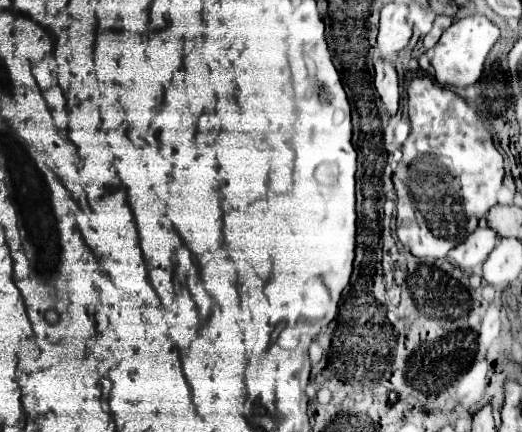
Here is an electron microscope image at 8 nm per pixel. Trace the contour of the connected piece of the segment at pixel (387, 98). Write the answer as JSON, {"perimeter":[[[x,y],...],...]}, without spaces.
{"perimeter":[[[377,59],[375,61],[375,89],[389,115],[395,115],[399,109],[399,81],[397,71],[391,63]]]}

